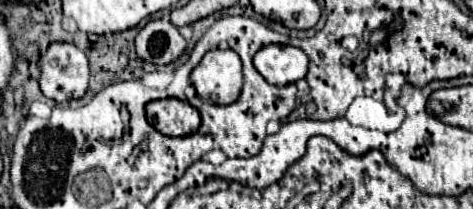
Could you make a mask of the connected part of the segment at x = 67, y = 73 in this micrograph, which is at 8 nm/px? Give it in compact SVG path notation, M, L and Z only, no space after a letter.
M51 43L39 59L39 85L57 103L83 97L89 85L87 55L73 43Z

